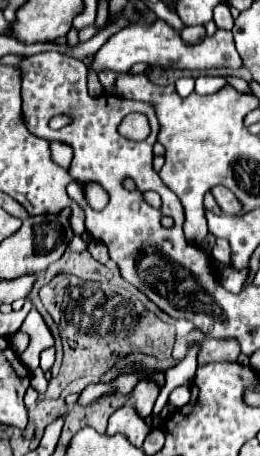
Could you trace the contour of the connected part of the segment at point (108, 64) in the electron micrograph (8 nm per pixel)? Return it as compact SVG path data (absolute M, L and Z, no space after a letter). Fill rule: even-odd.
M157 19L153 25L129 25L123 27L119 33L111 35L107 43L93 55L91 69L95 73L101 71L115 71L115 73L127 73L131 65L135 63L149 63L159 67L179 67L179 69L207 69L207 67L241 67L241 57L235 51L233 35L225 29L217 29L213 37L205 37L199 45L185 45L175 29L171 29L165 21Z

